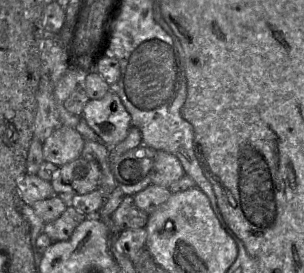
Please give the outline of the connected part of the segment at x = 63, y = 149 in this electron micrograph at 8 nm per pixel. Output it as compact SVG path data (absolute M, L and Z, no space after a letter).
M61 125L43 142L43 157L59 167L81 157L85 139L75 128Z

